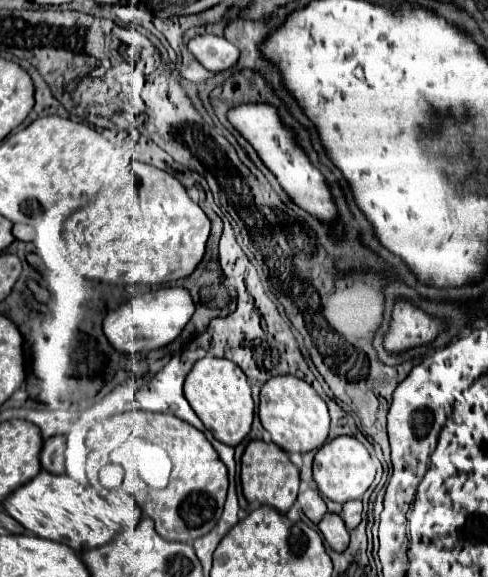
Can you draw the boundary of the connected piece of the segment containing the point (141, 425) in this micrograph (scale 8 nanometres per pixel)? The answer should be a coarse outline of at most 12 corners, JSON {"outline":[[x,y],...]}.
{"outline":[[129,412],[163,446],[171,482],[139,506],[165,540],[193,544],[221,518],[227,468],[195,426]]}

